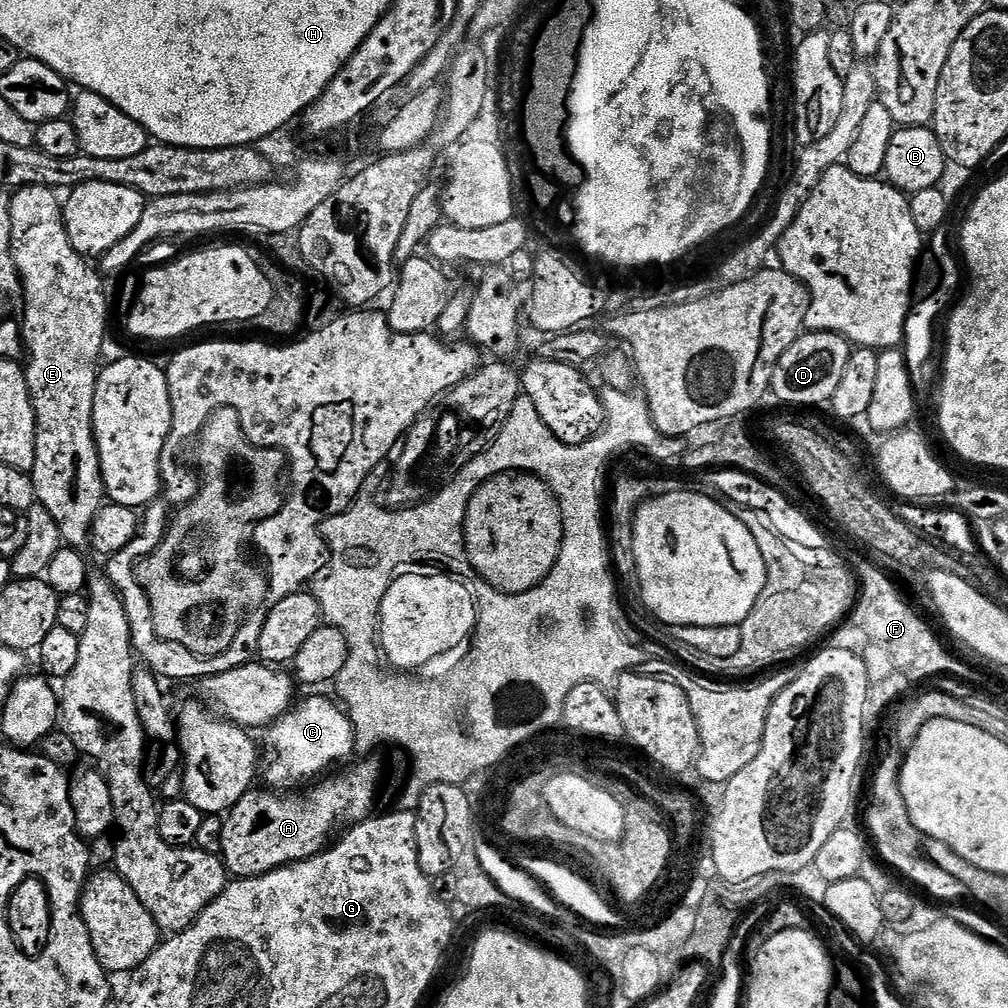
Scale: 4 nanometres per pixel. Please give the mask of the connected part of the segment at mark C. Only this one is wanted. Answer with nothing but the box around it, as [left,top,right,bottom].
[262,700,353,789]

